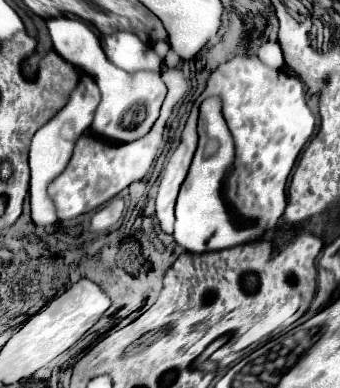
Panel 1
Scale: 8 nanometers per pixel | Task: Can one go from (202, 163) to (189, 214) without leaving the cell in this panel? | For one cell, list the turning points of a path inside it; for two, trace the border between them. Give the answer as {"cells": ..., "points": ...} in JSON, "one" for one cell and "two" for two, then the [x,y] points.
{"cells":"one","points":[[202,191]]}

